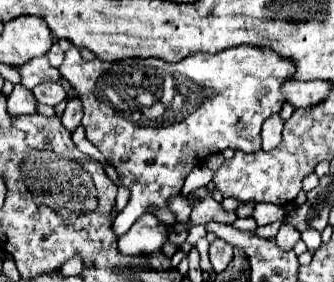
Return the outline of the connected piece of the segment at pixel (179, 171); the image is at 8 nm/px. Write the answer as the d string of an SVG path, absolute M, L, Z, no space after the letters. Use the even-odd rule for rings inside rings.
M73 46L73 48L69 48L69 50L67 50L67 52L65 52L65 60L63 60L63 64L61 64L61 66L59 66L59 72L61 72L61 76L63 76L63 78L65 78L65 80L69 80L69 84L71 84L71 86L73 86L73 88L75 88L75 90L77 90L77 96L79 96L79 98L81 98L81 100L83 100L83 118L85 118L85 120L83 120L83 128L85 128L85 134L87 134L87 140L89 140L89 142L91 142L91 144L93 144L93 146L97 146L97 148L99 148L99 152L101 152L101 154L103 154L103 156L105 156L105 158L107 158L107 162L109 162L109 164L111 164L111 166L115 166L115 170L117 170L117 174L119 174L119 180L121 180L121 184L123 184L123 186L127 186L127 188L129 188L129 190L131 190L131 200L129 200L129 204L127 204L127 206L125 206L125 208L123 208L123 210L121 210L121 212L119 212L119 216L117 216L117 218L115 218L115 220L113 220L113 232L115 232L115 236L117 236L117 238L119 238L119 236L123 236L123 234L125 234L125 232L127 232L127 230L129 230L129 228L131 228L131 224L133 224L133 222L135 222L135 220L137 220L137 218L139 218L139 216L141 216L141 214L145 214L145 212L147 212L147 208L149 208L149 206L157 206L157 208L165 208L165 206L167 206L167 202L169 202L169 198L173 198L173 196L177 196L177 194L179 194L179 192L181 192L181 188L183 188L183 180L185 180L185 178L187 178L187 174L189 174L189 172L191 172L191 170L193 170L193 168L195 168L195 166L199 166L199 164L203 164L203 162L205 162L205 160L207 160L207 158L209 158L209 156L211 156L211 154L215 154L215 152L223 152L223 150L225 150L225 148L233 148L233 150L243 150L243 152L255 152L255 150L259 150L259 148L261 148L261 136L259 136L259 134L261 134L261 124L263 124L263 122L265 122L265 120L267 120L267 118L269 118L269 116L271 116L271 114L277 114L277 112L279 112L279 110L281 110L281 108L283 108L283 104L285 104L285 102L287 102L287 100L285 100L285 96L283 96L283 94L281 94L281 86L283 86L283 84L285 84L285 82L287 82L287 80L289 80L289 78L291 78L291 76L293 76L293 74L295 74L295 62L293 62L293 60L289 60L289 58L283 58L283 56L279 56L279 54L275 54L275 52L271 52L271 50L269 50L269 48L259 48L259 46L235 46L235 48L227 48L227 50L223 50L223 52L219 52L219 54L203 54L203 52L199 52L199 54L191 54L191 56L185 56L185 58L183 58L183 60L181 60L181 62L173 62L173 64L169 64L169 62L163 62L163 60L157 60L157 58L155 58L155 60L153 60L153 68L151 68L151 64L141 64L141 62L137 62L137 64L135 64L135 62L133 62L133 60L125 60L125 62L113 62L113 64L111 64L111 62L101 62L101 60L99 60L99 58L95 58L95 60L91 60L91 62L85 62L85 60L83 60L83 58L81 58L81 54L79 54L79 50L77 50L77 48L75 48L75 46ZM137 70L139 70L139 72L141 72L141 76L139 76L139 78L141 78L141 80L139 80L139 82L133 82L133 80L131 80L131 74L133 74L133 72L137 72ZM167 74L169 74L169 100L163 100L163 94L165 94L165 86L163 86L163 82L165 82L165 76L167 76Z

